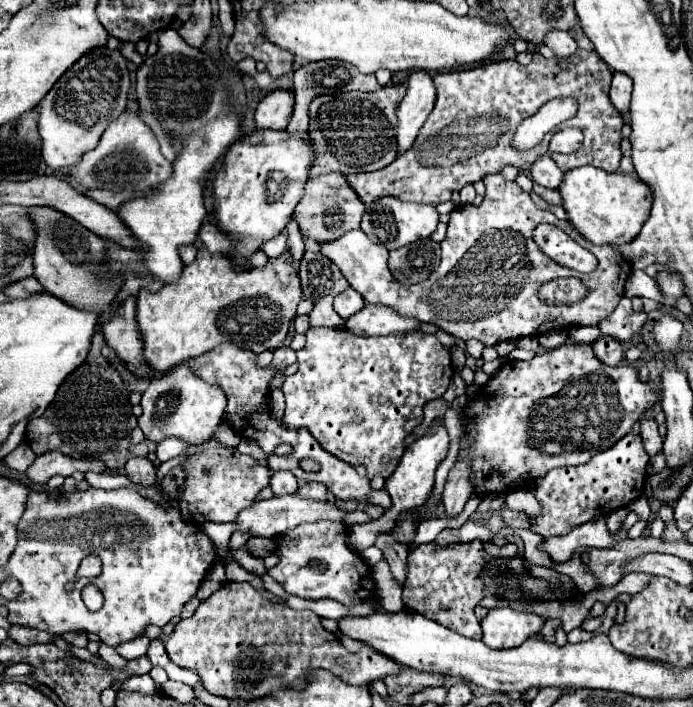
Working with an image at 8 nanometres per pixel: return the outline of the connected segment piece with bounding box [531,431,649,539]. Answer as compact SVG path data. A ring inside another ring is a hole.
M631 431L613 447L597 453L583 465L549 471L545 477L539 477L537 483L531 485L531 493L543 505L543 513L537 517L537 521L531 523L531 531L543 535L545 539L553 535L567 535L581 523L603 519L609 515L609 511L627 507L631 501L643 495L647 463L649 455L643 447L643 441L639 433Z

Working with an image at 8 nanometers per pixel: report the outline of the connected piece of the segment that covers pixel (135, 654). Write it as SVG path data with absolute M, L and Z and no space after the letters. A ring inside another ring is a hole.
M140 636L129 642L123 643L122 655L127 660L134 660L146 654L151 641L146 636Z

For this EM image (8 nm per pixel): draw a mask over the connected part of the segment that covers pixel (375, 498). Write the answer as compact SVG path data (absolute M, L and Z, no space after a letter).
M384 488L381 490L374 490L367 498L370 504L381 506L385 510L389 509L392 505L391 498Z

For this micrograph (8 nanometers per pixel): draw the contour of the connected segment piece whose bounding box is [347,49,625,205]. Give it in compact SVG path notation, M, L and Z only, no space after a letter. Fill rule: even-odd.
M579 49L575 57L563 59L563 63L555 63L545 59L541 53L533 53L533 61L529 65L519 65L517 61L499 61L469 71L439 73L433 77L437 89L435 107L421 127L415 145L391 165L373 173L349 175L347 179L363 203L371 203L383 195L395 195L405 201L437 205L449 201L451 193L459 191L465 183L475 183L487 173L501 171L505 165L513 165L527 173L531 163L545 153L549 153L563 171L583 165L617 171L621 161L617 131L621 139L621 127L625 123L609 99L611 77L611 69L599 59L599 55L585 49ZM555 97L575 99L579 105L577 115L551 129L537 147L523 153L511 149L509 141L519 121L537 113L541 105ZM565 127L581 129L585 135L581 149L569 155L551 153L549 141L553 133Z

